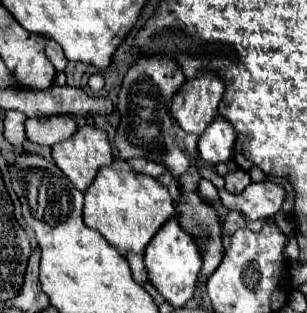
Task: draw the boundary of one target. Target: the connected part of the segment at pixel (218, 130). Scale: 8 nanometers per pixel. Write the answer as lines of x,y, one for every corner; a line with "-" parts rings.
216,114
216,122
212,122
198,140
198,152
204,160
212,164
226,162
232,156
234,140
236,140
236,134
230,122
226,122
226,118

